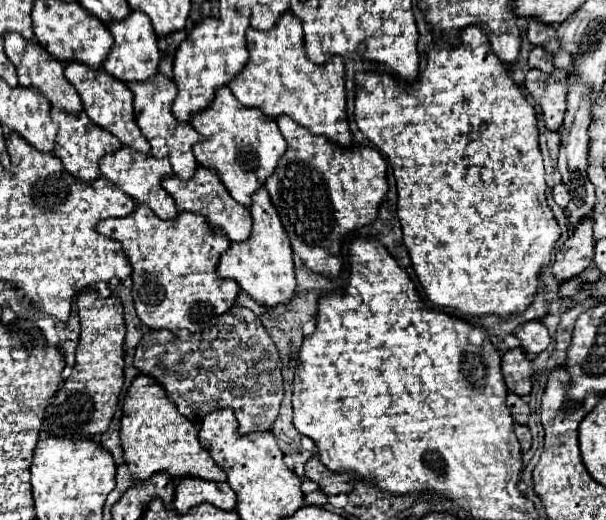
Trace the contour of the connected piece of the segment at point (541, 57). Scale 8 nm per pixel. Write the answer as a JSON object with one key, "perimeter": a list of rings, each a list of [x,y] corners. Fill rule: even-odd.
{"perimeter":[[[533,47],[533,51],[529,53],[529,67],[541,69],[543,73],[551,73],[553,67],[553,55],[549,55],[549,51],[541,51],[541,47]]]}

